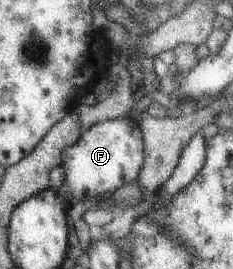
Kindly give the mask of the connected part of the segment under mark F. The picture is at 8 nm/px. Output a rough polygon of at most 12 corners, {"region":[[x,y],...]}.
{"region":[[91,122],[61,152],[69,204],[133,182],[138,123]]}

